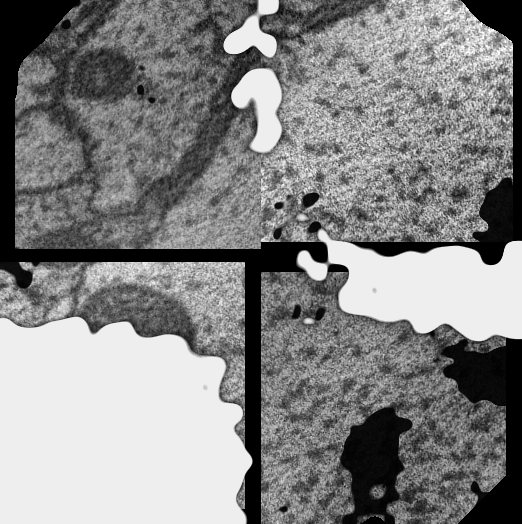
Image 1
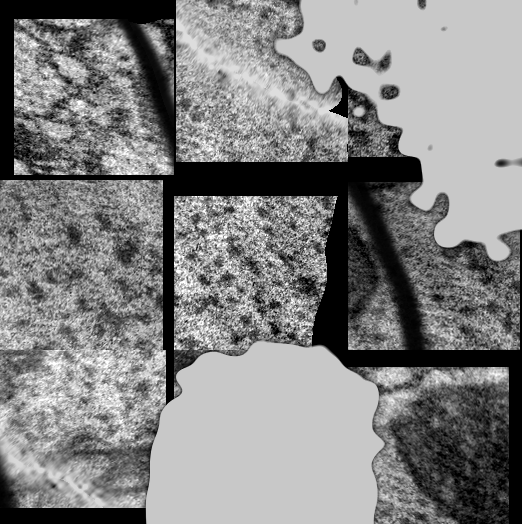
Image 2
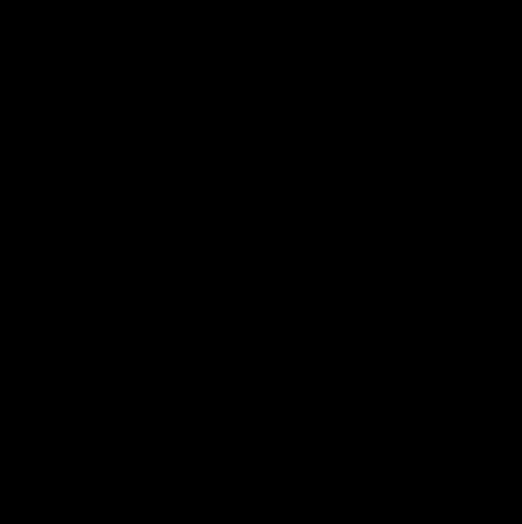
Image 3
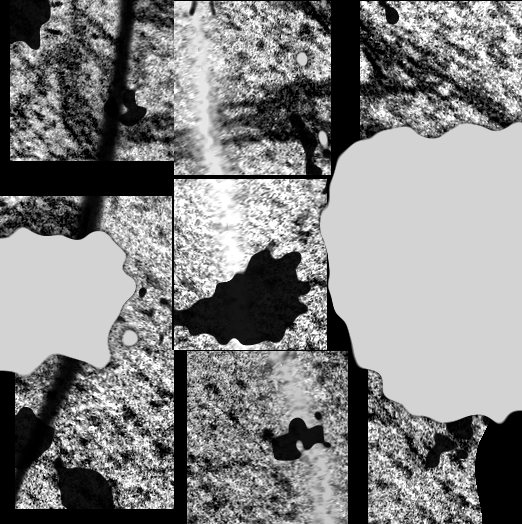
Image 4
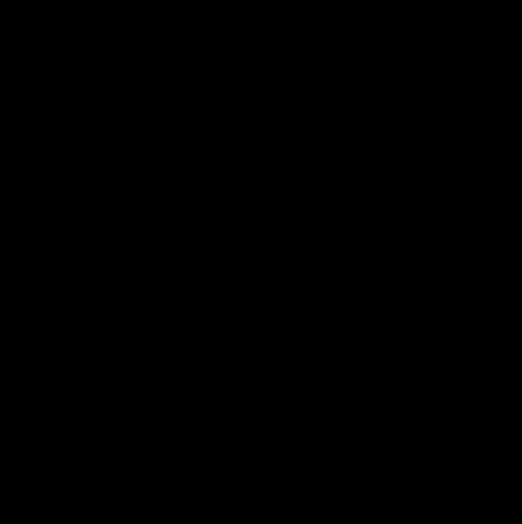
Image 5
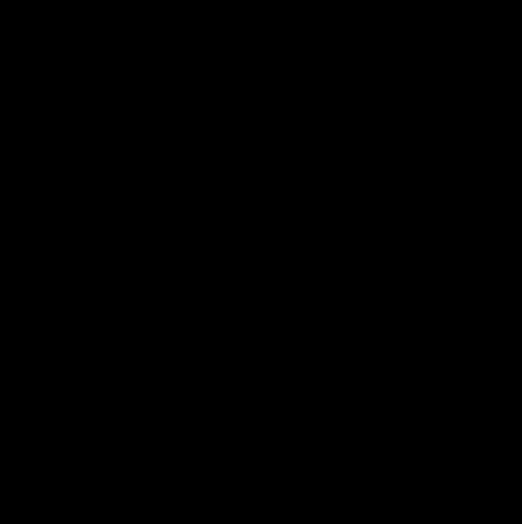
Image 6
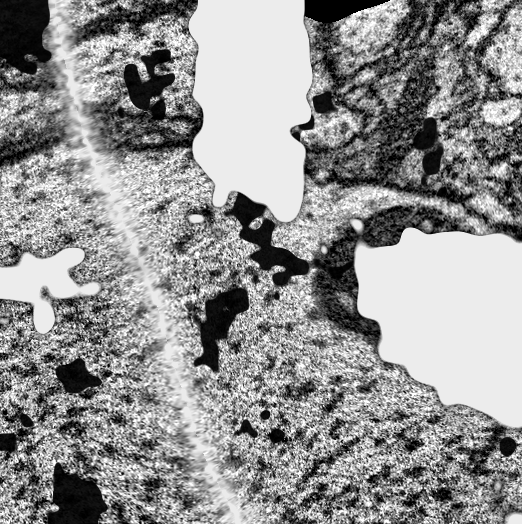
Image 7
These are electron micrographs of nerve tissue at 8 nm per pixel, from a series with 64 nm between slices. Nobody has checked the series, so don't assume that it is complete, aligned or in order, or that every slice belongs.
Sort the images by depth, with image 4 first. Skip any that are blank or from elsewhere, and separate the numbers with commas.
4, 2, 7, 1

